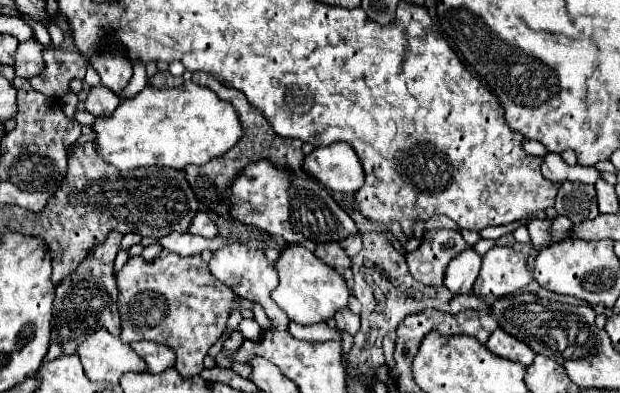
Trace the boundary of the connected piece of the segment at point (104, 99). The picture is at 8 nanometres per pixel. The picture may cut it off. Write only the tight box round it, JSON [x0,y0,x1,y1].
[84,85,122,117]

